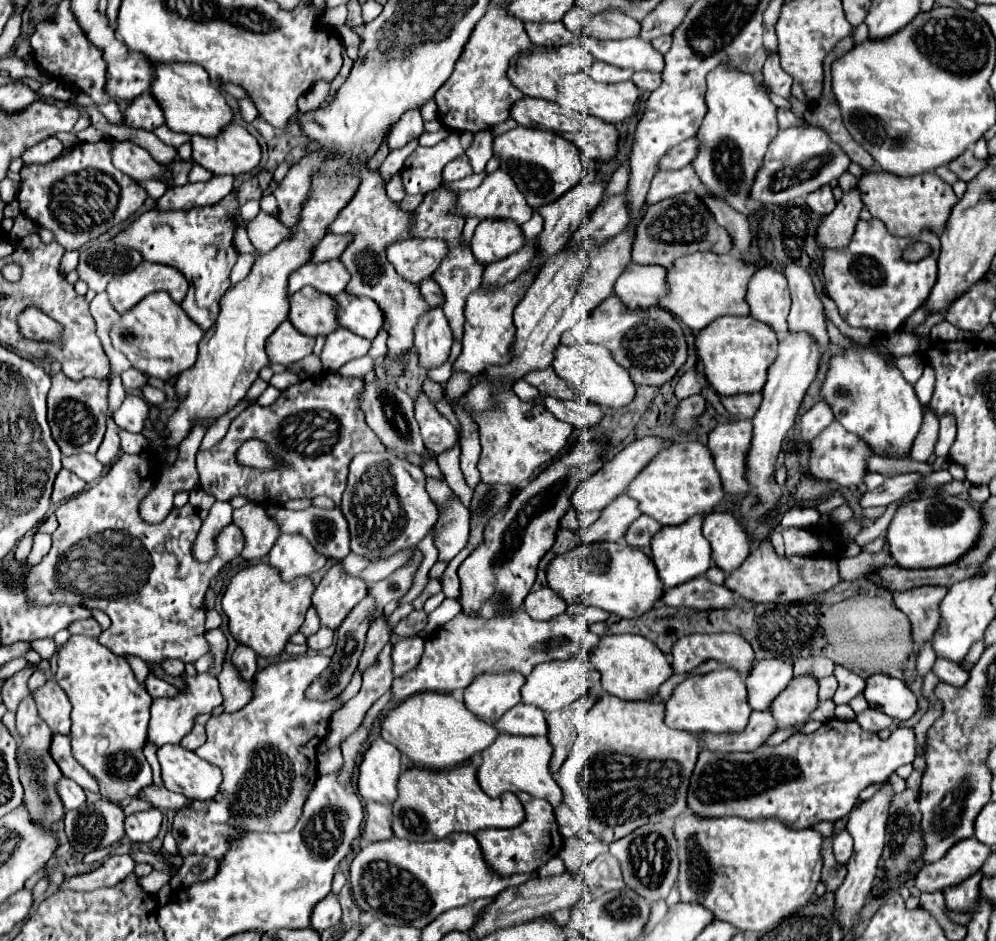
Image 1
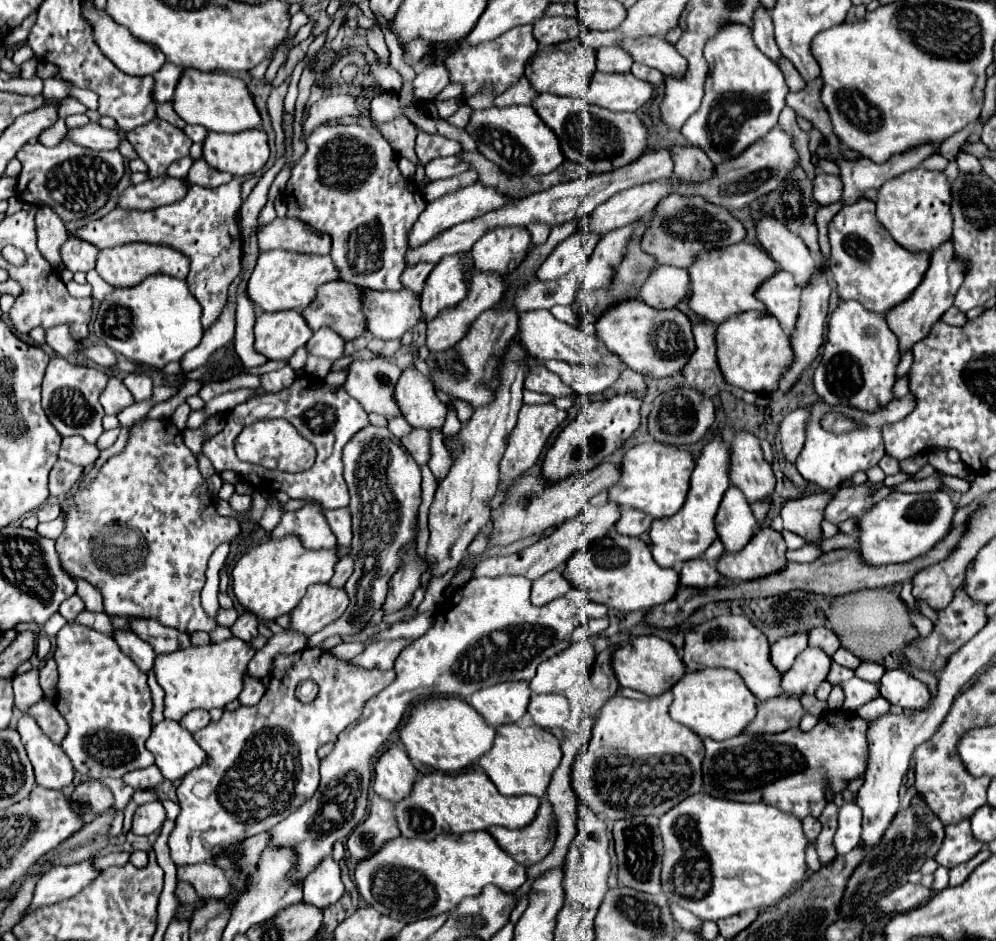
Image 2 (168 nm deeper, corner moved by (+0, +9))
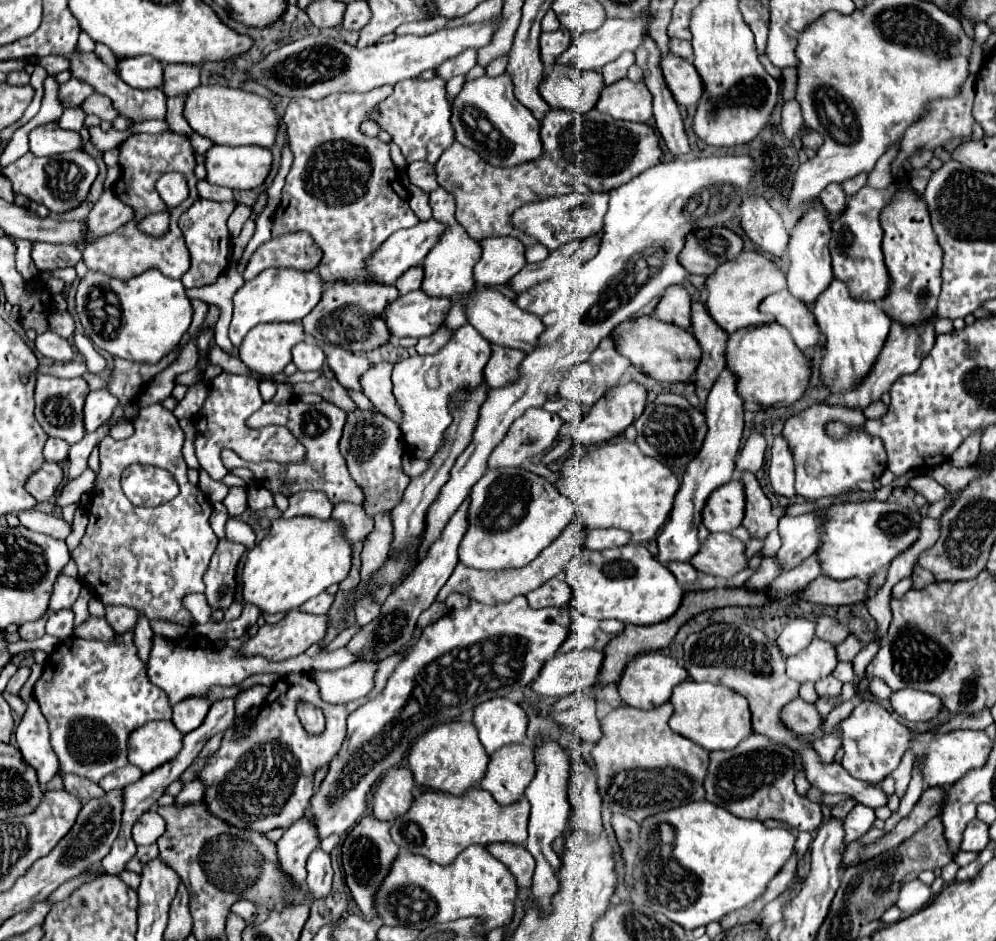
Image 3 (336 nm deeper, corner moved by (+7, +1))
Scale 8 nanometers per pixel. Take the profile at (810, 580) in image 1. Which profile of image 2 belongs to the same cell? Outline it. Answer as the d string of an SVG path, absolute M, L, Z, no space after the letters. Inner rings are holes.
M766 526L756 530L752 540L740 552L724 552L716 568L728 580L746 582L782 572L786 564L786 542L782 534Z

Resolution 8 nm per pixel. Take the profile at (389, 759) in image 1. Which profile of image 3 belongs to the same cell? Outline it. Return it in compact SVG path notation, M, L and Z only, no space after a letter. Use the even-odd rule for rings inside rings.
M393 768L385 774L373 796L373 816L393 822L413 804L413 774L409 768Z

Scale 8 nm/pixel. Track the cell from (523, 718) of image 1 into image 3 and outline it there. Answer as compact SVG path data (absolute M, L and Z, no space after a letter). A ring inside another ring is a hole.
M583 692L561 698L551 710L553 722L579 734L583 740L595 744L601 738L601 722L597 718L595 696Z

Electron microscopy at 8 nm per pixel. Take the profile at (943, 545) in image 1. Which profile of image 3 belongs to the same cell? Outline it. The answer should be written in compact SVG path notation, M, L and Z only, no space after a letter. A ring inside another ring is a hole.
M841 502L827 506L823 514L825 524L819 530L821 544L815 554L821 564L821 574L831 576L833 580L867 580L883 566L889 566L895 556L905 552L919 538L921 514L897 502Z

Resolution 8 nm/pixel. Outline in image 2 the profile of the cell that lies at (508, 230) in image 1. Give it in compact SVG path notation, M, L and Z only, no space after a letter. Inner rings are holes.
M498 226L488 230L470 250L476 270L512 272L524 260L530 244L530 232L522 226Z

